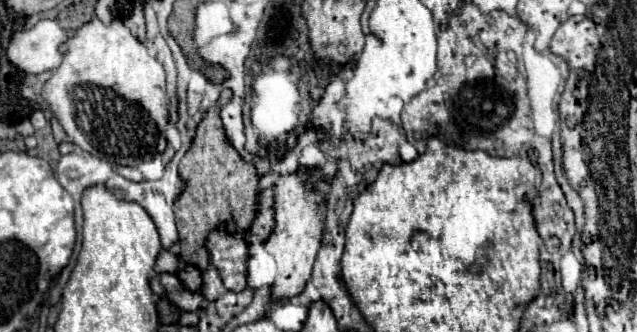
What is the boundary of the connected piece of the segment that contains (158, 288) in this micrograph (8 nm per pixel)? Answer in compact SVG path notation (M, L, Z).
M168 272L156 274L154 278L150 278L150 288L152 288L154 294L168 298L172 304L176 304L182 310L196 312L200 308L200 302L204 300L200 292L198 294L190 294L190 290L186 290L178 282L176 274L168 274Z

